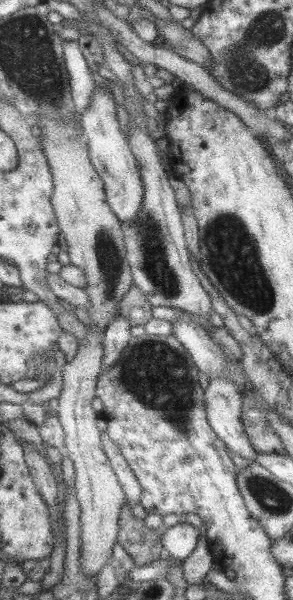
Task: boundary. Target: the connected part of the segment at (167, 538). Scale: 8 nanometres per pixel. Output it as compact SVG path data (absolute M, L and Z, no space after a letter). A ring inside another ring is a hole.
M186 519L174 526L164 528L161 534L165 554L170 554L181 561L192 554L198 544L198 538L200 538L199 529L187 523Z

